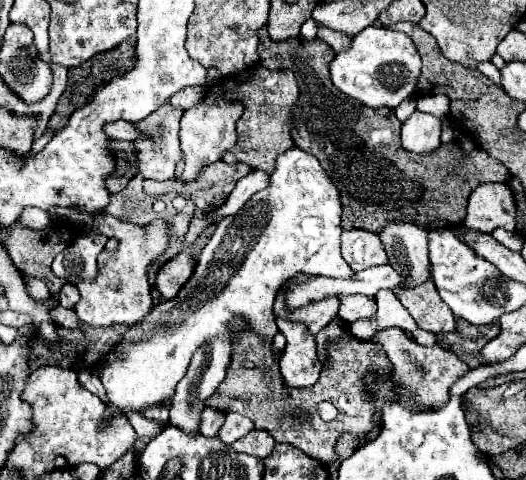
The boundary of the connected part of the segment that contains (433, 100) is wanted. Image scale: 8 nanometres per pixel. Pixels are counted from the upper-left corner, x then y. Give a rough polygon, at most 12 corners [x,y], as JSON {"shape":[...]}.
{"shape":[[420,96],[416,108],[448,118],[448,96]]}

